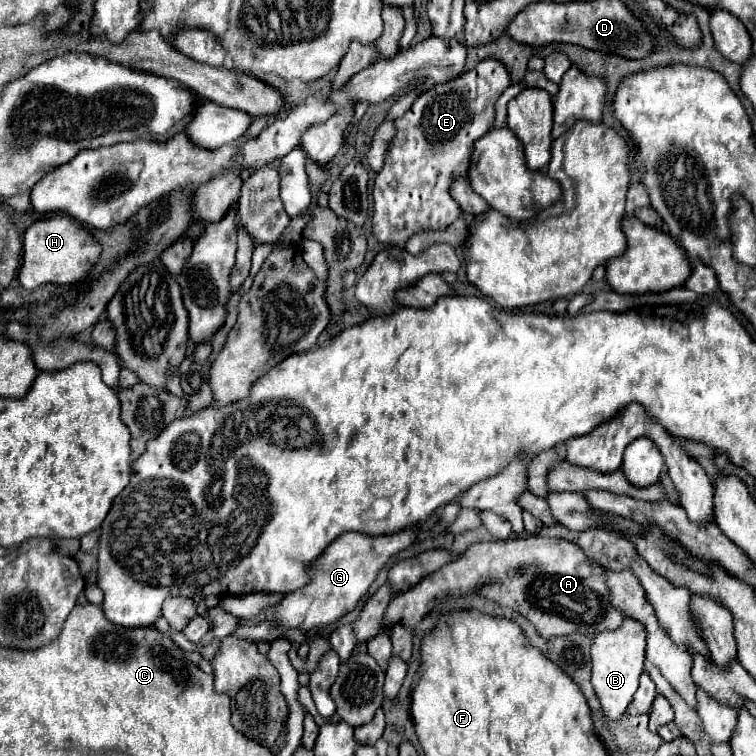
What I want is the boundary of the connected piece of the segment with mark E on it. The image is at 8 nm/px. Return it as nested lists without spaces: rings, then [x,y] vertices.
[[[480,61],[474,69],[454,77],[446,83],[438,83],[424,91],[410,111],[396,119],[396,135],[388,143],[384,165],[376,173],[372,199],[374,199],[374,213],[372,213],[372,231],[378,241],[390,243],[404,251],[406,241],[420,233],[420,231],[440,231],[452,225],[454,219],[460,217],[458,203],[450,197],[450,185],[454,177],[468,177],[470,159],[472,159],[472,145],[478,137],[494,129],[494,103],[496,99],[510,87],[510,73],[498,65],[498,61]]]

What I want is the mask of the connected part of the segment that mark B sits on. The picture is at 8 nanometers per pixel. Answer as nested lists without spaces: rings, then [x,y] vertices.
[[[626,617],[622,627],[616,631],[604,631],[598,633],[592,643],[592,687],[596,691],[596,697],[600,701],[602,713],[608,719],[620,719],[630,705],[636,689],[638,689],[638,677],[642,675],[642,663],[644,663],[644,651],[646,651],[646,629],[640,621]]]

